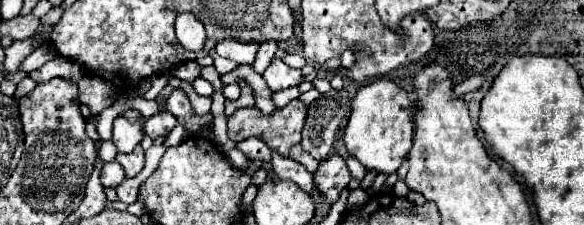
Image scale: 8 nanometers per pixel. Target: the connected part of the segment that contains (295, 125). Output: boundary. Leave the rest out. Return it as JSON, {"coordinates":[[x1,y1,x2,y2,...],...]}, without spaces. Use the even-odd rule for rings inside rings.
{"coordinates":[[293,99,287,107,277,109,271,115,263,115,259,109,255,107,245,107,245,109,237,109,231,117,227,117,227,127,229,127,229,139,233,141,245,141,249,137,259,137,263,143,267,143,273,151,277,151,279,155,287,157,289,149,293,145,297,145,301,141,301,129,303,129,303,121,307,117,307,107,299,101]]}

